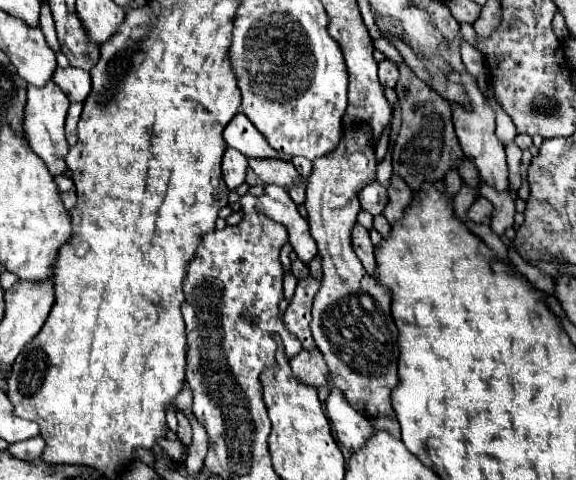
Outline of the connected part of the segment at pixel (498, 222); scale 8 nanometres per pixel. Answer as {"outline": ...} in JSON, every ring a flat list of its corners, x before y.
{"outline":[[480,183,480,195,486,197,492,205,494,205,494,213,492,213,492,221,490,227,496,235,504,235,504,231,514,225,514,201,510,197,510,193,506,195,498,195,494,191,494,187,486,187,484,183]]}

